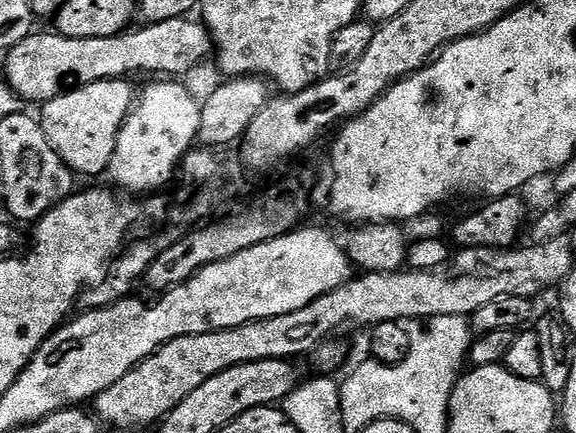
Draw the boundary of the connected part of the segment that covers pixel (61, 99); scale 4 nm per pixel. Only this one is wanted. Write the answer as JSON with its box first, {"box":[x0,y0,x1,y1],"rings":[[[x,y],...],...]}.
{"box":[39,78,135,177],"rings":[[[122,78],[73,86],[40,105],[39,119],[43,134],[47,134],[47,142],[51,142],[55,154],[59,154],[70,172],[78,177],[108,173],[117,135],[135,103],[135,92],[133,96],[129,84],[132,83]]]}

